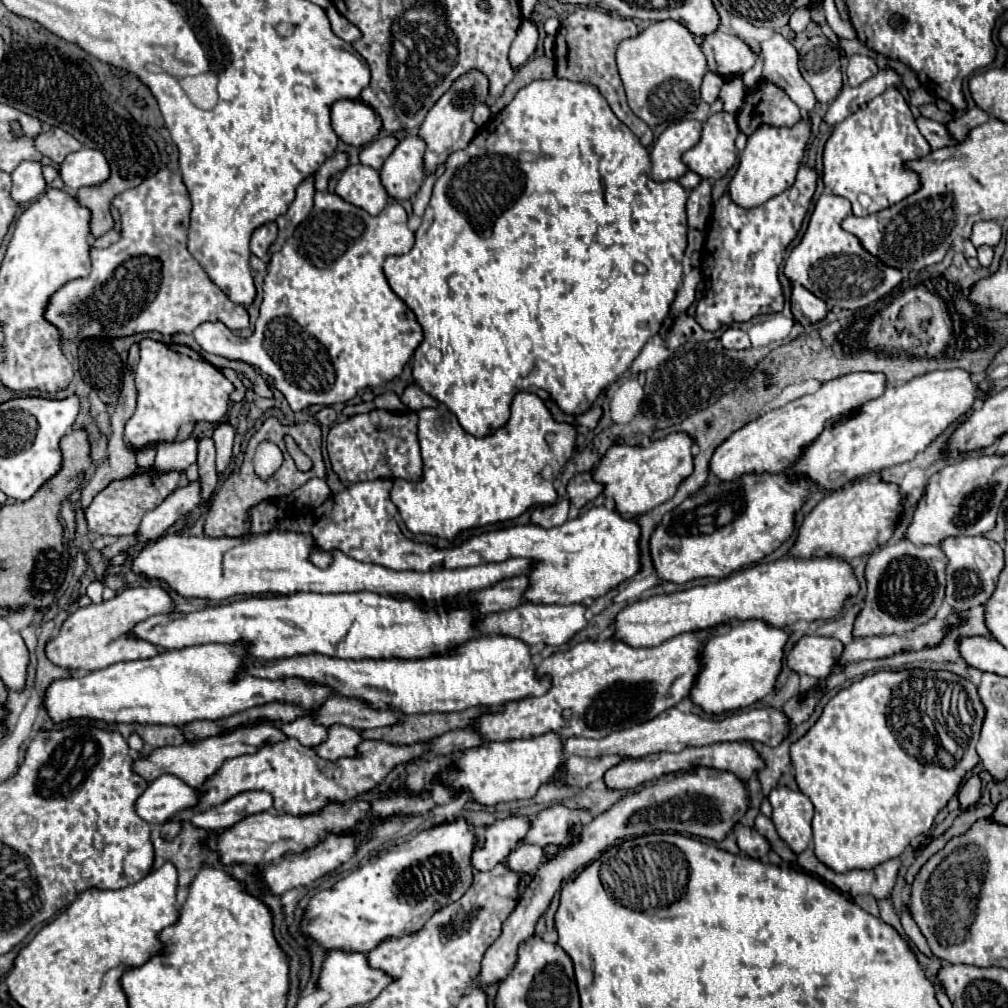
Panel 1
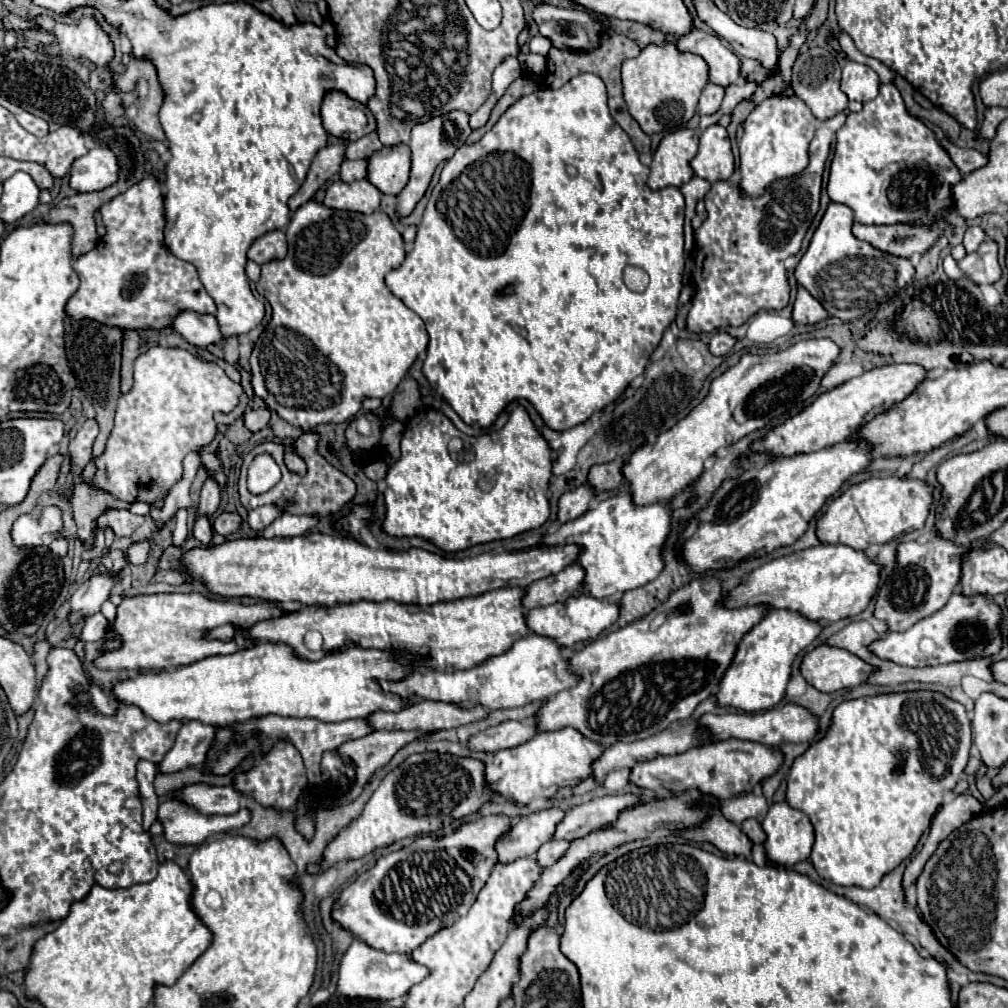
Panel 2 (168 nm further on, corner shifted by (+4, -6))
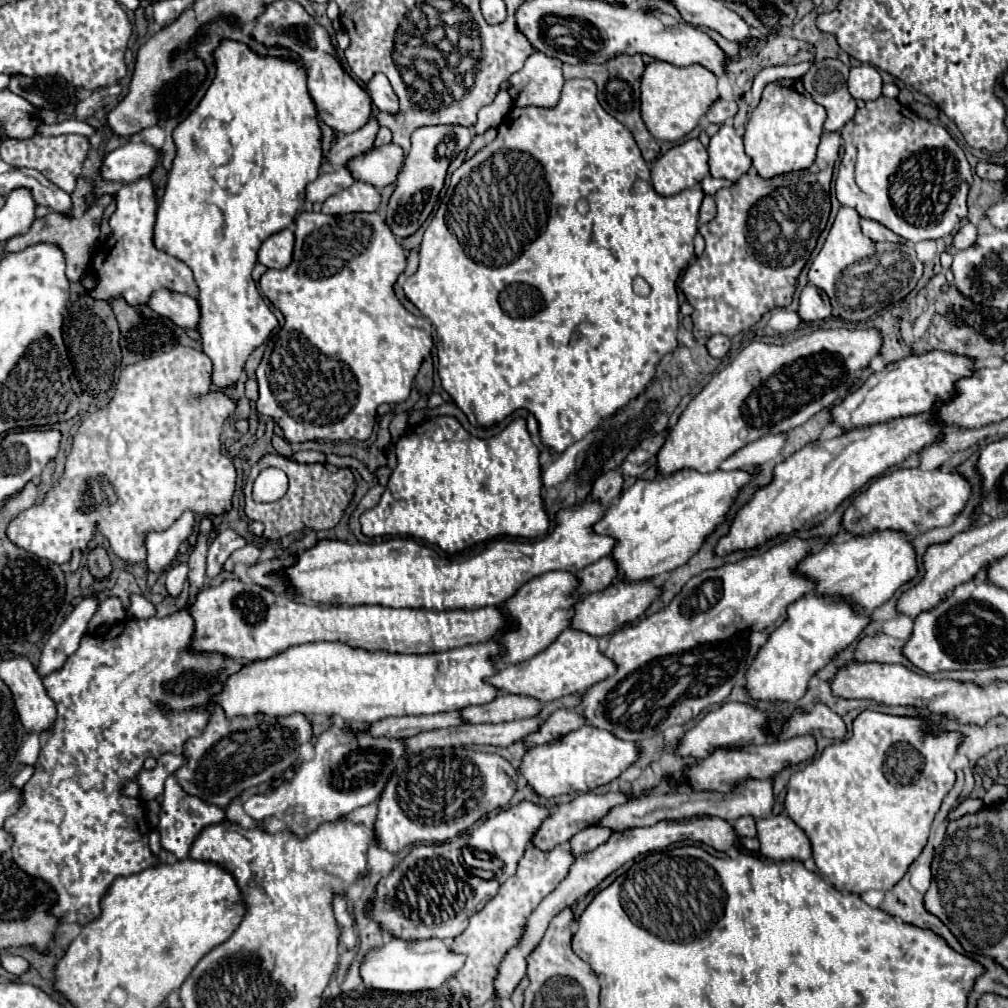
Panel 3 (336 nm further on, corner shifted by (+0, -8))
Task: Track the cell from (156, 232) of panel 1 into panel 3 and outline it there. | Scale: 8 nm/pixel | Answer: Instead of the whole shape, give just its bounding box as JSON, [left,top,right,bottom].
[90,177,198,305]

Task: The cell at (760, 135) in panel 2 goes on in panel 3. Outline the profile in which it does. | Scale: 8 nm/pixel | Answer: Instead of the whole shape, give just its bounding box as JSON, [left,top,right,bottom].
[744,79,826,177]

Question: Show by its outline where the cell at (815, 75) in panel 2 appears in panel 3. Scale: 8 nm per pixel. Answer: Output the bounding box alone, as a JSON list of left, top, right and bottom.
[802,59,856,131]

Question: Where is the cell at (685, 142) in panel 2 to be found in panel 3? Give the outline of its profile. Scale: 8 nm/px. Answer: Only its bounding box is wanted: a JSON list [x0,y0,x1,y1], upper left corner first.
[652,139,708,195]

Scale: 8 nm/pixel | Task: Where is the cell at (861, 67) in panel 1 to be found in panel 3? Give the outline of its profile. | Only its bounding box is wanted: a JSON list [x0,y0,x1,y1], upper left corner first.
[848,65,882,101]

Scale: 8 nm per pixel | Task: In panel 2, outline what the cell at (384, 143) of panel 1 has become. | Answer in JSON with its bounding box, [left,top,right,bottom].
[340,159,368,181]

